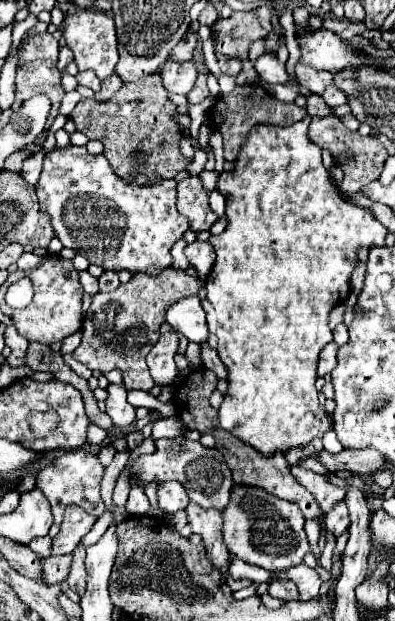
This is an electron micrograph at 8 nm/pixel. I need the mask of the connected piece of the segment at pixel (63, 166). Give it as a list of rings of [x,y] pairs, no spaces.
[[[73,144],[55,148],[45,156],[43,174],[37,184],[37,196],[41,208],[51,216],[55,234],[63,242],[63,246],[73,248],[77,254],[87,258],[91,264],[101,266],[103,270],[129,270],[133,274],[145,272],[149,276],[157,276],[161,270],[171,266],[171,246],[189,230],[189,220],[175,208],[175,180],[159,180],[155,184],[135,186],[133,182],[119,178],[103,154],[93,156],[87,152],[87,148]]]

